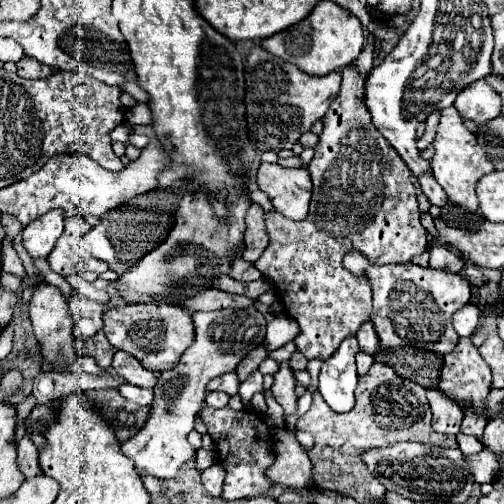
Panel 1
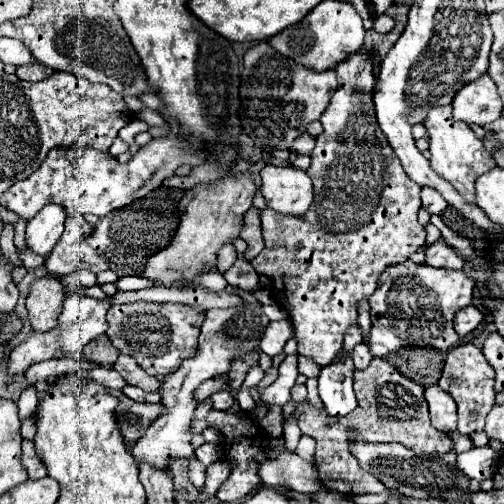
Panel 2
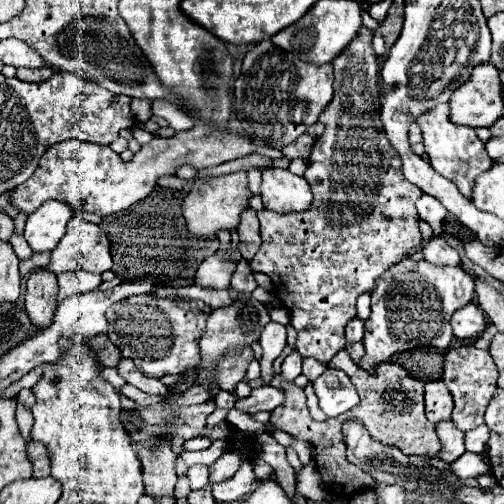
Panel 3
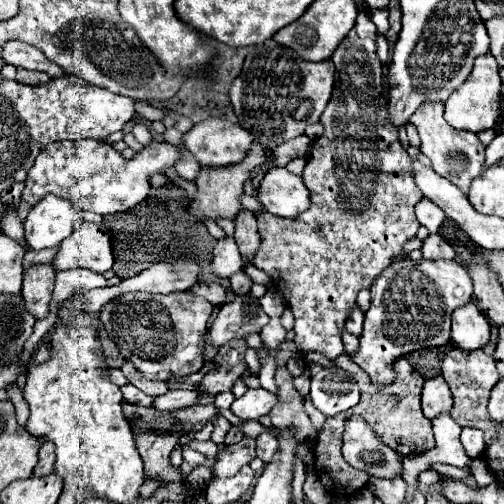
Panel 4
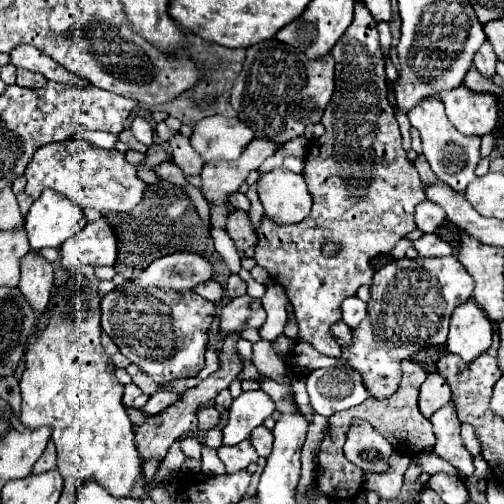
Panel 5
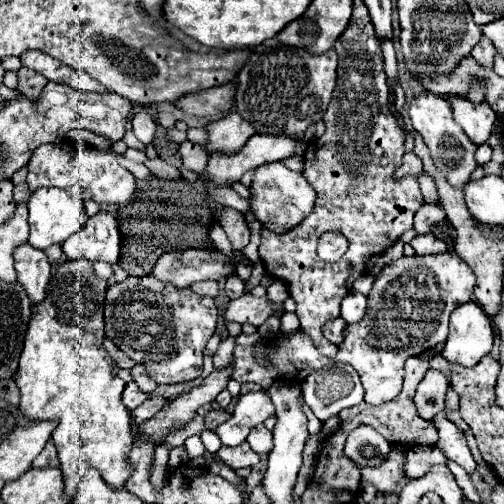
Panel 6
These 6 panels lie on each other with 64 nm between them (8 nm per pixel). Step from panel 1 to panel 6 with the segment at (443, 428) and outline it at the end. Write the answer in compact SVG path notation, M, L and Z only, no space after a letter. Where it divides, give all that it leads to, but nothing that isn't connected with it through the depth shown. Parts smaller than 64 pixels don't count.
M428 370L424 380L420 382L416 396L414 396L414 404L418 408L418 414L424 420L432 420L432 416L436 412L440 412L440 408L444 408L444 398L448 392L448 378L440 372L440 370Z

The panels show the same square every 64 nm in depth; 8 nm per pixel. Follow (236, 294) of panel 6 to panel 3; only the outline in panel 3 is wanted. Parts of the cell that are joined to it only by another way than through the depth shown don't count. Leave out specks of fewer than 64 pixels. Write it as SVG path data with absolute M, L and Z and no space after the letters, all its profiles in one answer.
M240 260L238 262L238 268L236 272L232 274L232 280L230 280L230 286L236 290L236 292L254 292L258 288L256 280L254 280L254 274L252 274L252 268L246 260Z

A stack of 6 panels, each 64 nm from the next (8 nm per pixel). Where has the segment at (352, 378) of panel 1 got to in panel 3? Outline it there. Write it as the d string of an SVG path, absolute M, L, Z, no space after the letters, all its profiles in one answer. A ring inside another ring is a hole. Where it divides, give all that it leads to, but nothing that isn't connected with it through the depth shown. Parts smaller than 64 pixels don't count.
M354 318L352 324L346 328L346 340L348 342L360 342L364 338L364 322L360 318ZM326 368L326 372L316 378L314 390L326 416L340 416L358 404L354 384L346 376L346 372L336 368Z

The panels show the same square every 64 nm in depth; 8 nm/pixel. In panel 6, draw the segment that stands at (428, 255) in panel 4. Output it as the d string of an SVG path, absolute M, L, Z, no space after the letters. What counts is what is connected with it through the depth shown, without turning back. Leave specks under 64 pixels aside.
M422 234L422 236L416 236L410 244L412 244L412 248L416 250L416 254L420 254L420 256L448 252L446 242L438 240L438 238L436 238L436 236L432 236L432 234Z

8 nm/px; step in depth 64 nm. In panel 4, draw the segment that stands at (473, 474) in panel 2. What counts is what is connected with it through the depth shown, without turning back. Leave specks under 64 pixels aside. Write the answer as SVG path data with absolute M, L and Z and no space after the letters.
M472 458L468 460L468 466L464 468L456 468L456 466L444 466L444 464L434 464L434 470L438 470L442 476L446 478L454 478L454 480L464 480L468 476L472 476Z

